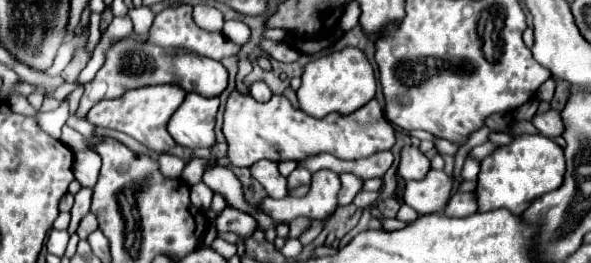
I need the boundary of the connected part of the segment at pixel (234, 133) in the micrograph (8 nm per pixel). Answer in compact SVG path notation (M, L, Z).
M233 91L229 95L227 107L225 107L225 137L227 137L227 159L231 165L237 167L251 167L255 161L259 159L271 159L271 161L299 161L307 155L315 155L315 153L331 153L339 159L363 159L367 155L373 155L377 151L383 149L391 149L395 144L395 130L390 123L385 121L383 117L383 108L376 99L369 101L367 105L359 107L355 113L351 115L341 115L341 113L329 113L323 119L313 119L311 115L307 115L301 109L295 109L287 97L283 95L273 95L271 101L267 103L259 103L253 97L245 97L237 91Z

